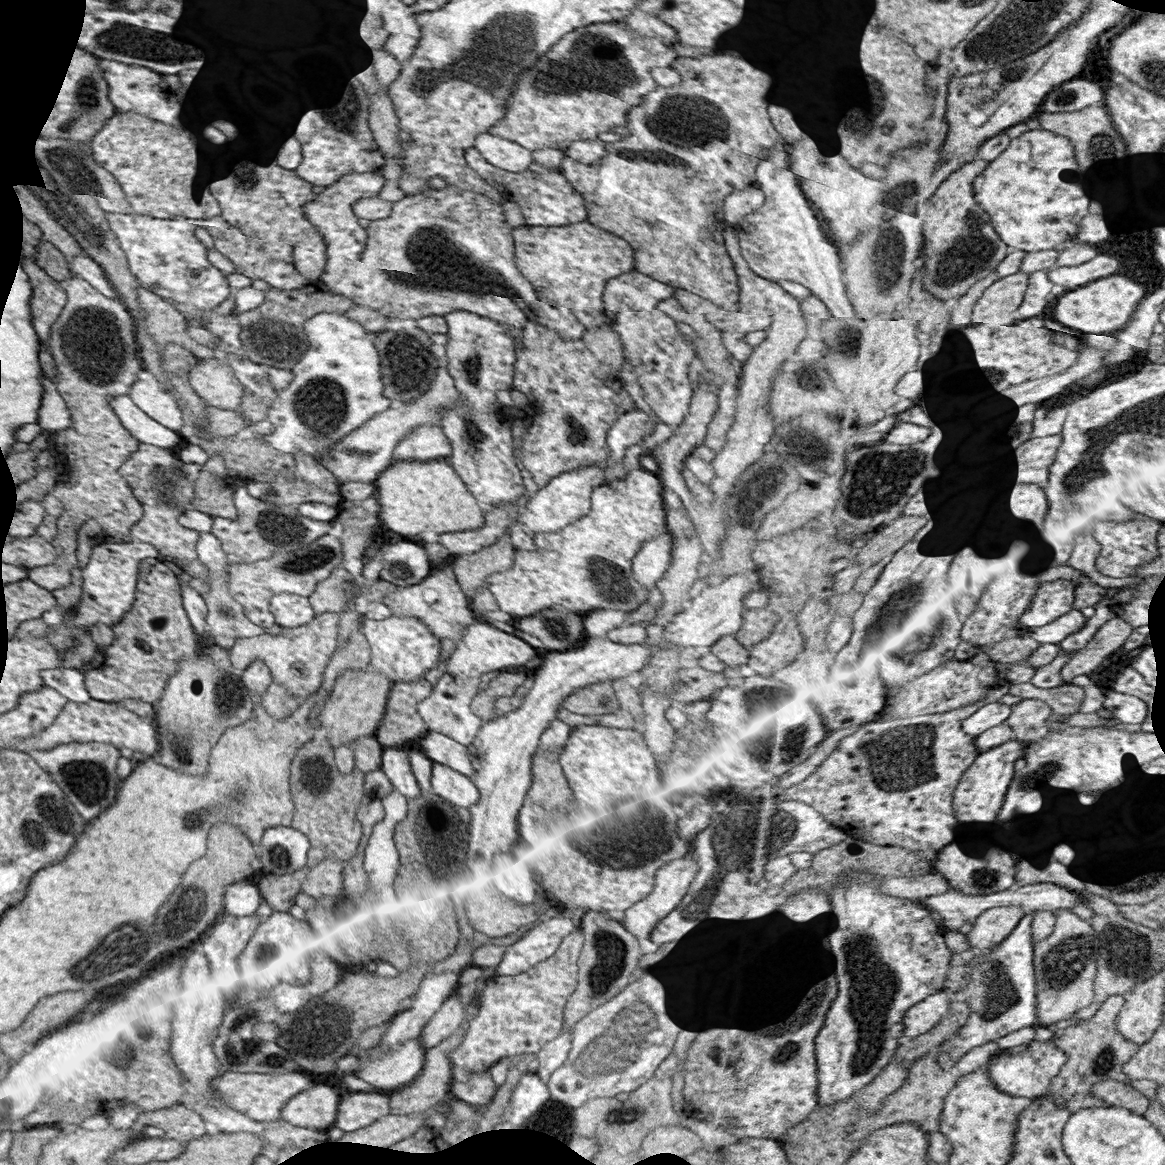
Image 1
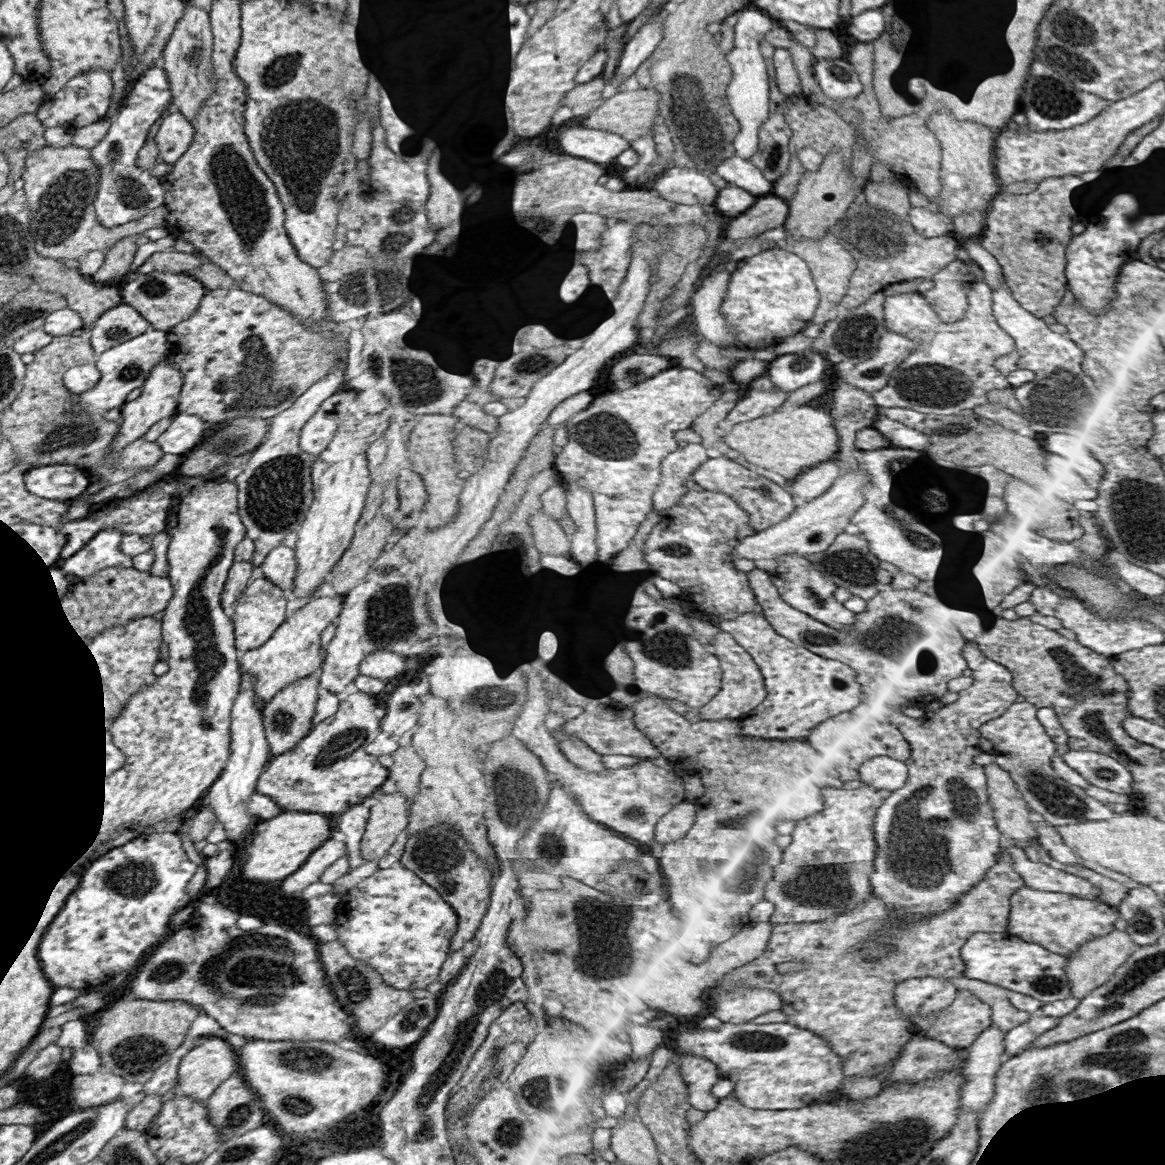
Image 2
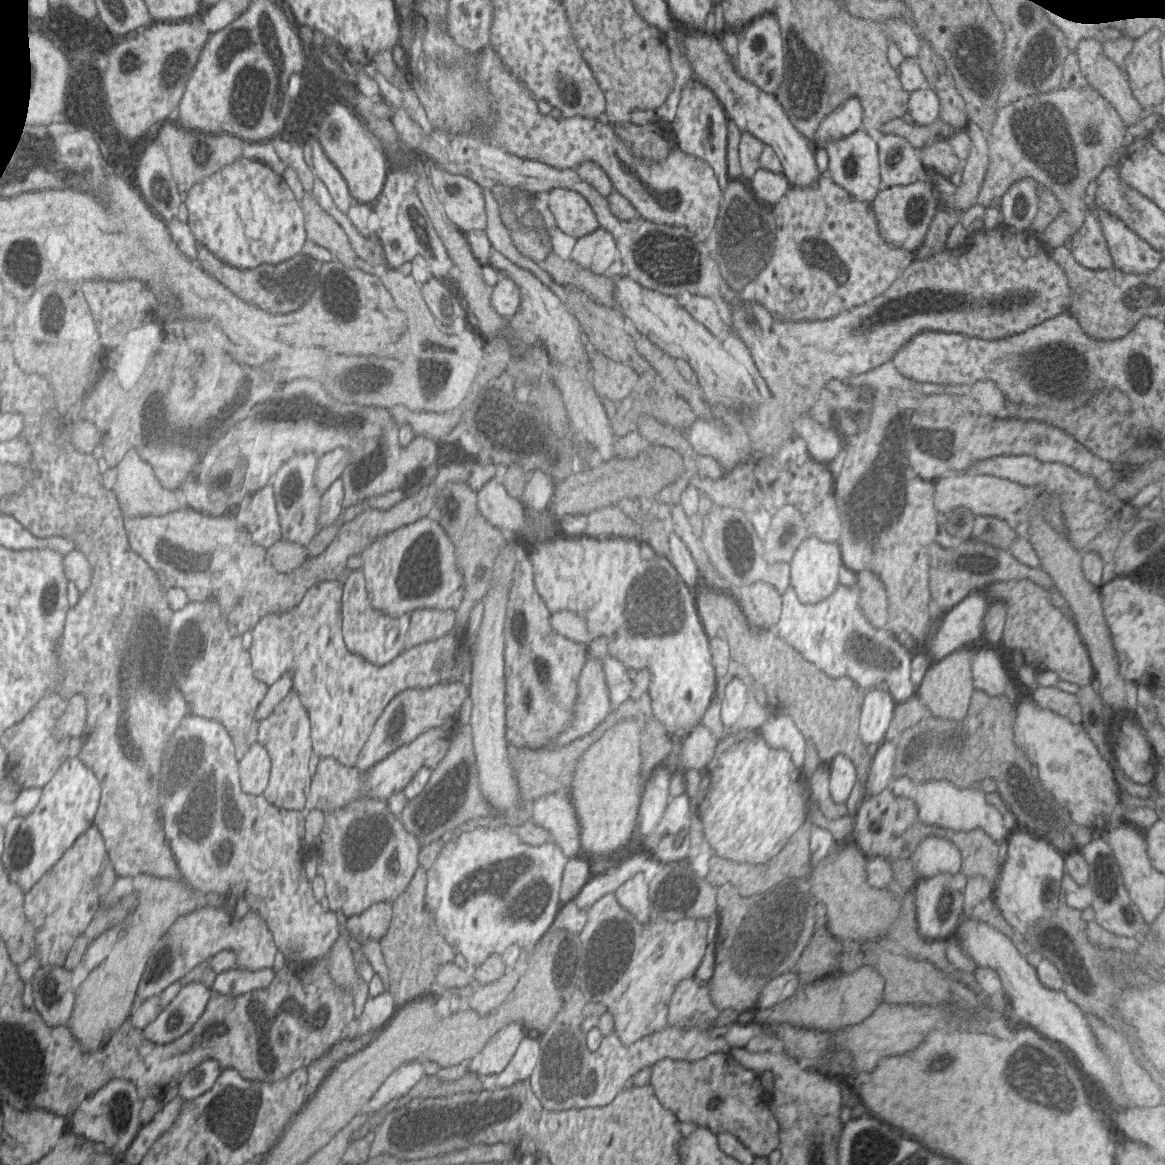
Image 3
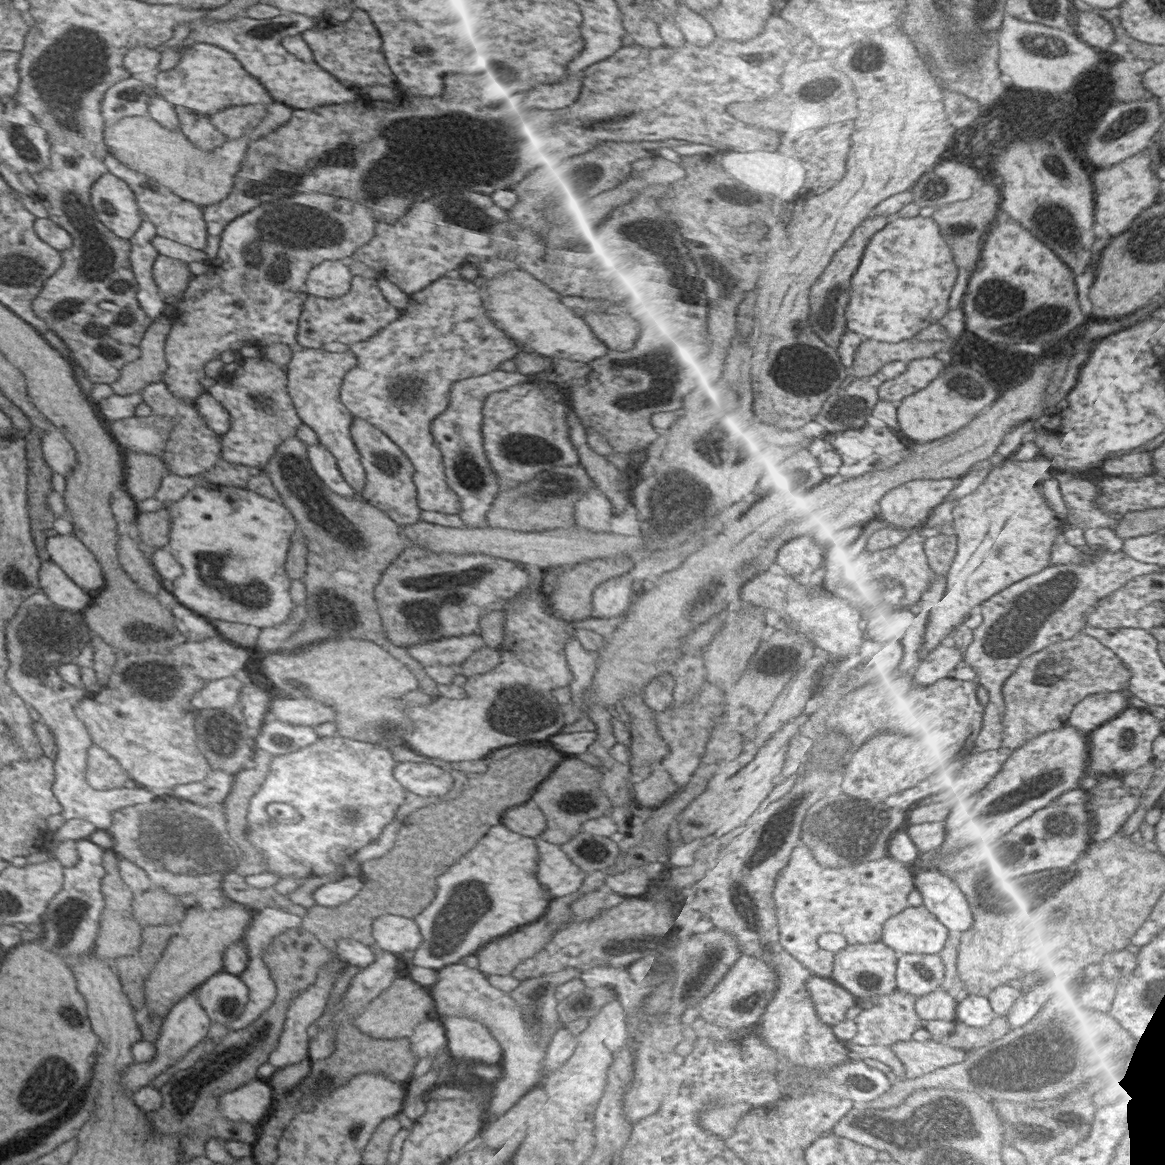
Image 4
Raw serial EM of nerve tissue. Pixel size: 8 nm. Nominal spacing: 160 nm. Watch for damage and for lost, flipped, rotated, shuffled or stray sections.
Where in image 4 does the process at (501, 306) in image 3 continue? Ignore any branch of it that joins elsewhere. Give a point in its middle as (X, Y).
(801, 557)

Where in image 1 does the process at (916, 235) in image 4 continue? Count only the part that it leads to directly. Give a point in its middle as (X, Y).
(1034, 195)

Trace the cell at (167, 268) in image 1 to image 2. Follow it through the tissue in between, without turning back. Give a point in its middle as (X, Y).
(1108, 638)

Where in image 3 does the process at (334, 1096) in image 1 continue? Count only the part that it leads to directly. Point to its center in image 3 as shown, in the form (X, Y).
(1164, 844)

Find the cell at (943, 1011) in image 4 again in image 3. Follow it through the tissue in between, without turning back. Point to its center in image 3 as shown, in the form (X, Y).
(939, 155)

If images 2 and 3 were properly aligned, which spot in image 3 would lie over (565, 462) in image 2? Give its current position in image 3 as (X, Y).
(623, 545)

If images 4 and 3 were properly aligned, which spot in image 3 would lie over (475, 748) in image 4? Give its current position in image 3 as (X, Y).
(705, 654)

